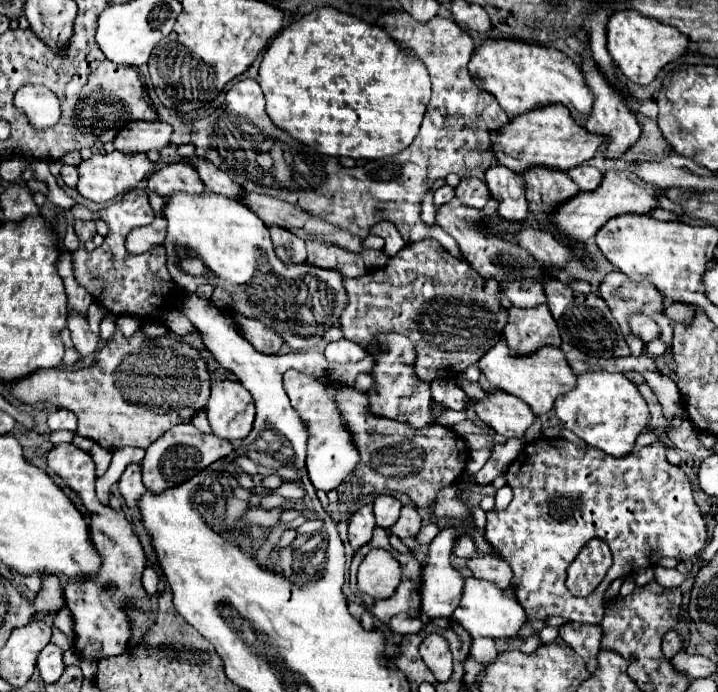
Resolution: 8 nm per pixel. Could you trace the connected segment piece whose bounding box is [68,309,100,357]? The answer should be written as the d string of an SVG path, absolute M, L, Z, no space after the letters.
M68 309L68 329L72 335L72 343L78 349L80 357L86 357L96 351L96 345L100 339L98 335L90 331L86 317L80 317L80 313L72 313L72 309Z

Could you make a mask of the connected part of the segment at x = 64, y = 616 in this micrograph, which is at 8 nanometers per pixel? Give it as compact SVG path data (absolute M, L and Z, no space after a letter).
M66 607L60 609L60 611L54 615L54 625L56 625L64 635L72 637L72 615L70 615L70 611L68 611Z

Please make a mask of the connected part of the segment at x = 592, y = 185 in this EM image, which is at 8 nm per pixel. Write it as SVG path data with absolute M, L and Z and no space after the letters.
M584 163L584 165L578 165L578 167L570 169L570 171L568 171L568 177L570 177L582 191L592 191L592 189L596 189L596 185L600 185L600 179L604 177L604 173L598 171L598 169L594 169L594 167L590 167L588 163Z

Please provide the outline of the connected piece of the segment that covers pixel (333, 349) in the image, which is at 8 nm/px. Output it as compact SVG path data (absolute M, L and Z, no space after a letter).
M338 339L334 343L328 343L324 355L330 363L358 363L366 357L366 349L354 341Z

